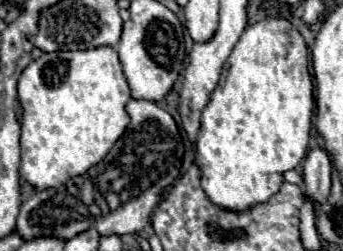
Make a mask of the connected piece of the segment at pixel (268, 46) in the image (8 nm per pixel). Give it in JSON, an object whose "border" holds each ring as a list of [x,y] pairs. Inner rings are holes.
{"border":[[[264,18],[254,26],[248,26],[244,30],[244,34],[240,36],[238,44],[234,46],[232,54],[226,60],[226,70],[222,72],[222,78],[216,86],[216,90],[210,96],[208,106],[202,112],[202,128],[196,140],[198,152],[196,152],[196,164],[202,172],[202,188],[208,196],[208,200],[214,206],[220,206],[222,210],[236,210],[236,212],[244,212],[250,210],[252,206],[260,204],[260,202],[268,202],[268,198],[272,198],[272,194],[276,194],[276,190],[280,190],[282,182],[284,182],[284,172],[292,170],[298,166],[298,162],[306,156],[308,150],[308,138],[310,138],[310,126],[312,126],[312,108],[314,108],[314,96],[312,96],[312,78],[308,72],[308,50],[306,50],[306,42],[300,36],[300,32],[292,26],[292,22],[284,20],[284,18]]]}

